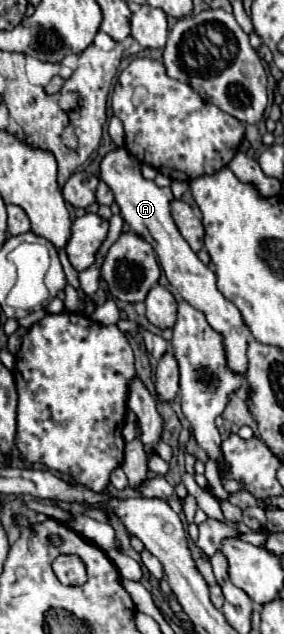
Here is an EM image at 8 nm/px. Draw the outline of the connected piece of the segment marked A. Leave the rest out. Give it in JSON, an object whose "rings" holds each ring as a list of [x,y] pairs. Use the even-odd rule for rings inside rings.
{"rings":[[[124,146],[114,148],[112,152],[108,152],[102,158],[102,162],[100,162],[100,180],[106,182],[108,188],[112,190],[112,194],[114,194],[118,206],[120,206],[122,218],[130,224],[130,228],[152,244],[154,252],[158,254],[158,262],[160,262],[162,270],[166,272],[168,282],[178,292],[178,296],[184,298],[186,302],[190,302],[196,310],[204,312],[208,324],[224,336],[228,366],[234,372],[246,374],[246,368],[248,368],[246,338],[248,338],[250,330],[246,328],[246,324],[240,316],[240,310],[232,302],[228,302],[220,294],[220,290],[216,288],[214,272],[206,264],[200,262],[200,258],[192,252],[192,248],[188,248],[188,242],[180,236],[180,230],[176,228],[176,224],[172,220],[172,214],[170,214],[170,202],[174,200],[170,186],[160,188],[152,180],[146,180],[140,172],[140,162]]]}

